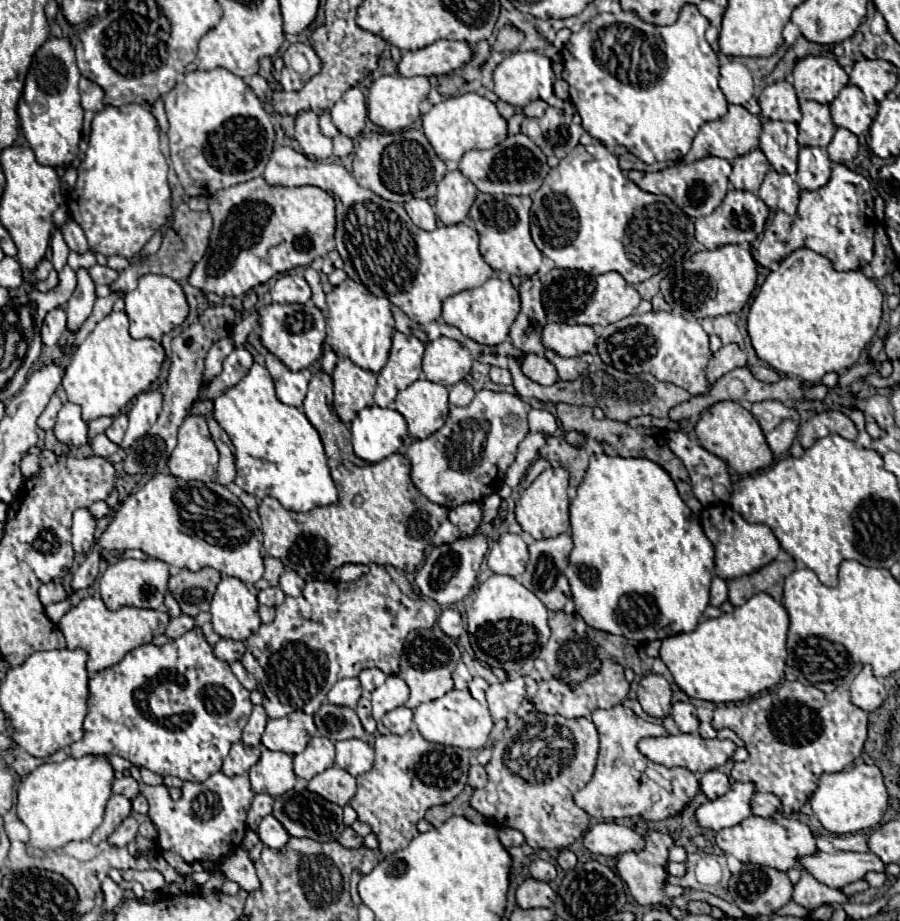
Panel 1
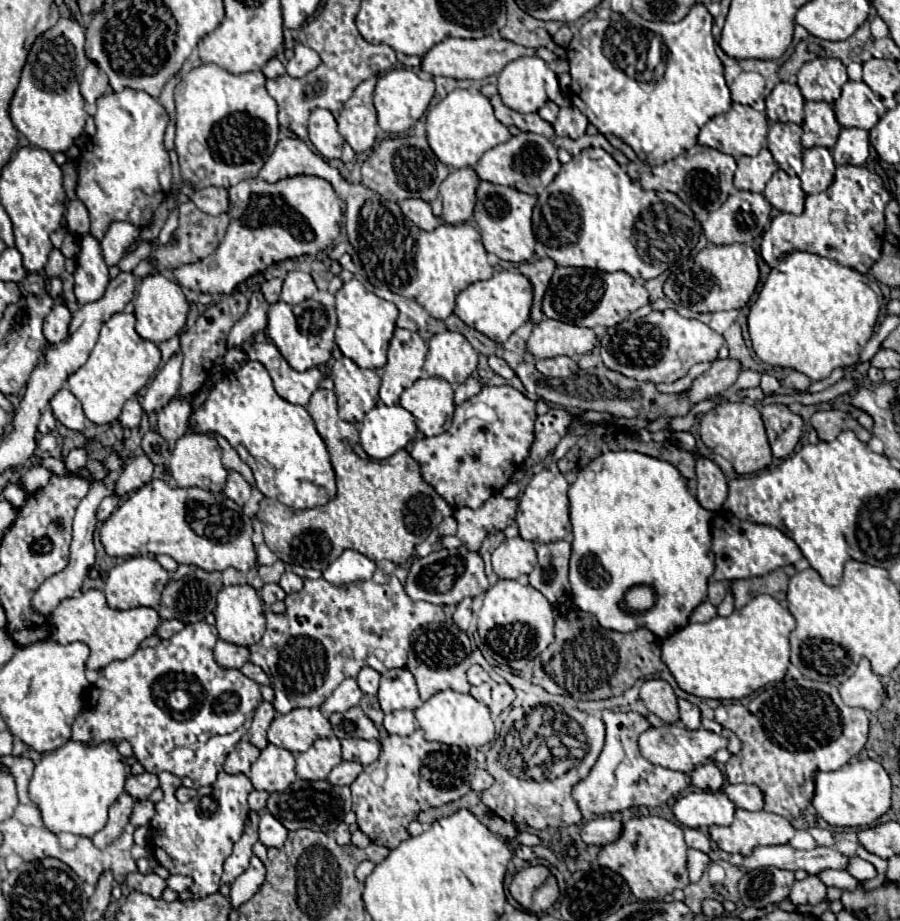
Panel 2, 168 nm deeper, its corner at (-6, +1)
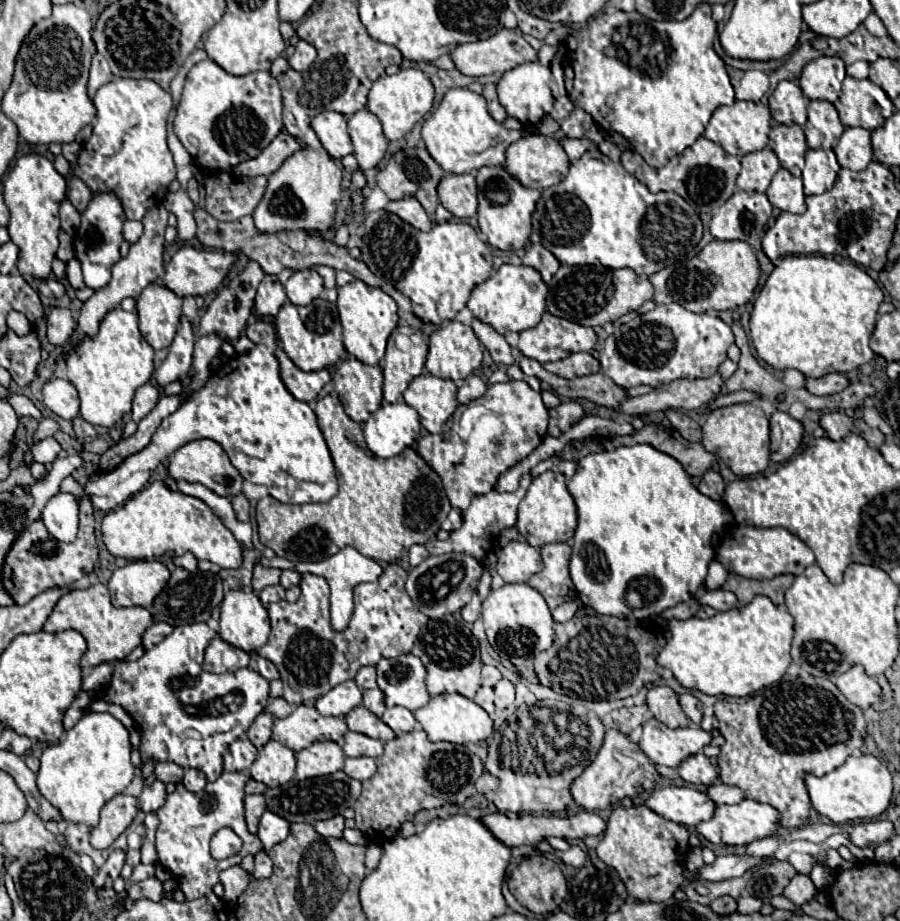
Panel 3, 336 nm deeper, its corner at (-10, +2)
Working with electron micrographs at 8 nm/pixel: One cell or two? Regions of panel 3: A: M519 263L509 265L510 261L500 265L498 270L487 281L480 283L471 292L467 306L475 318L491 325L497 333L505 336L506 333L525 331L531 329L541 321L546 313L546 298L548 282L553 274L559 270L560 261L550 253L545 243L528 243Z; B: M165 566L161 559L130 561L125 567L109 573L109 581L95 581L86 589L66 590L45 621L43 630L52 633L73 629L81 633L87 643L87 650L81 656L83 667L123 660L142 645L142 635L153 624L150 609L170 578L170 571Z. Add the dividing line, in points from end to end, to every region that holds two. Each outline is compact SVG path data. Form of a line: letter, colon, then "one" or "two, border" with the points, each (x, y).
A: two, border (519, 263), (532, 266), (547, 282)
B: two, border (105, 582), (109, 593), (109, 600), (116, 607), (140, 605), (149, 610)

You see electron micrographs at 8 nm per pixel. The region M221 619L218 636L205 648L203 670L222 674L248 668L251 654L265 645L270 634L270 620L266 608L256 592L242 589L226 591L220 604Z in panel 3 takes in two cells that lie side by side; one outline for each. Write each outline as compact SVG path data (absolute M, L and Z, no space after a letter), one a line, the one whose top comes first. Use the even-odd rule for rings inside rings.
M226 591L220 606L218 637L248 654L265 645L270 634L270 620L256 592Z
M215 636L205 648L203 670L222 674L234 672L242 668L248 668L251 654L237 649L233 645L223 641L221 637Z

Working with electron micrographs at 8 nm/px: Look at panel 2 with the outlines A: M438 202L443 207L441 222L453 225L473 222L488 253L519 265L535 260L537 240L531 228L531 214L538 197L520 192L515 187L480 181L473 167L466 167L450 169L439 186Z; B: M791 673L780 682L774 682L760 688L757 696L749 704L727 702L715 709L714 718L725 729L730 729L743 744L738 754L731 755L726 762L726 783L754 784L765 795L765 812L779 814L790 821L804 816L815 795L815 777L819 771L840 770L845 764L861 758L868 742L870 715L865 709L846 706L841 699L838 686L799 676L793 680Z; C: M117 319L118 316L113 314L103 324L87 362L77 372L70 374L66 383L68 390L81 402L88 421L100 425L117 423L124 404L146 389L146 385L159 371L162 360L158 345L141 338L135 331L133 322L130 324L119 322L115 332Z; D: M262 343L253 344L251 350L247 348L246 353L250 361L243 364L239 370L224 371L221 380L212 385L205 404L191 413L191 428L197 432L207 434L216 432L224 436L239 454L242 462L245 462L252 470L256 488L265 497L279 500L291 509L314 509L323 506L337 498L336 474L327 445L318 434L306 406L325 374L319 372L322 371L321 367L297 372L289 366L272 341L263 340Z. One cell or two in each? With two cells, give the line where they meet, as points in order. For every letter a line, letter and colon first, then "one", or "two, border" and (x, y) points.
A: two, border (480, 181), (475, 191), (473, 221)
B: one
C: one
D: two, border (250, 361), (258, 361), (264, 367), (274, 389), (283, 398), (305, 407)

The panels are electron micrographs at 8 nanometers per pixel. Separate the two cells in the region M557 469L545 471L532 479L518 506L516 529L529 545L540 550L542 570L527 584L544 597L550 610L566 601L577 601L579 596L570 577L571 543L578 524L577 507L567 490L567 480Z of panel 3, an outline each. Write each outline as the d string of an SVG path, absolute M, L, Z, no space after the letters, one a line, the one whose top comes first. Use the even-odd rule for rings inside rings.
M557 469L545 471L532 479L518 506L516 529L529 545L541 548L548 543L572 543L578 524L577 507L567 490L567 480Z
M548 543L539 550L542 570L528 579L527 584L541 593L550 610L566 601L577 601L579 596L569 570L571 543Z

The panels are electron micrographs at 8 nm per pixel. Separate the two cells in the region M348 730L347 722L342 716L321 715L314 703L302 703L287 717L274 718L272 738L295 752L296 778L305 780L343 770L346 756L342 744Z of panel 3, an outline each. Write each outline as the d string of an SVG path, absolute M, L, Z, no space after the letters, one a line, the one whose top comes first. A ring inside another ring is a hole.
M302 703L287 717L274 718L272 738L299 752L317 741L335 741L342 746L348 730L342 716L321 715L314 703Z
M317 741L295 752L295 758L296 778L305 780L343 770L346 756L335 741Z

